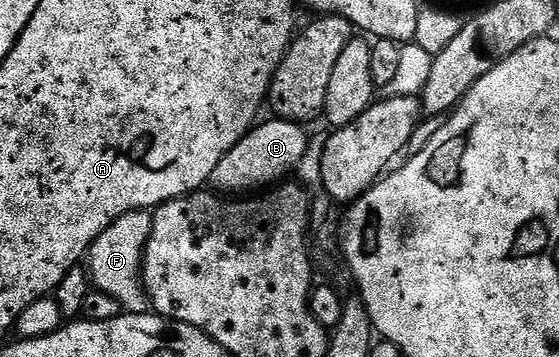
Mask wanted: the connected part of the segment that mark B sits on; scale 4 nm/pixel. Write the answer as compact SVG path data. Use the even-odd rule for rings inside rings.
M273 117L270 120L270 123L258 122L248 135L244 135L225 154L223 161L215 165L211 180L214 192L257 193L262 189L272 188L289 177L284 177L284 175L291 174L304 161L305 154L309 151L309 139L305 136L306 128L302 124L292 123L285 119Z

